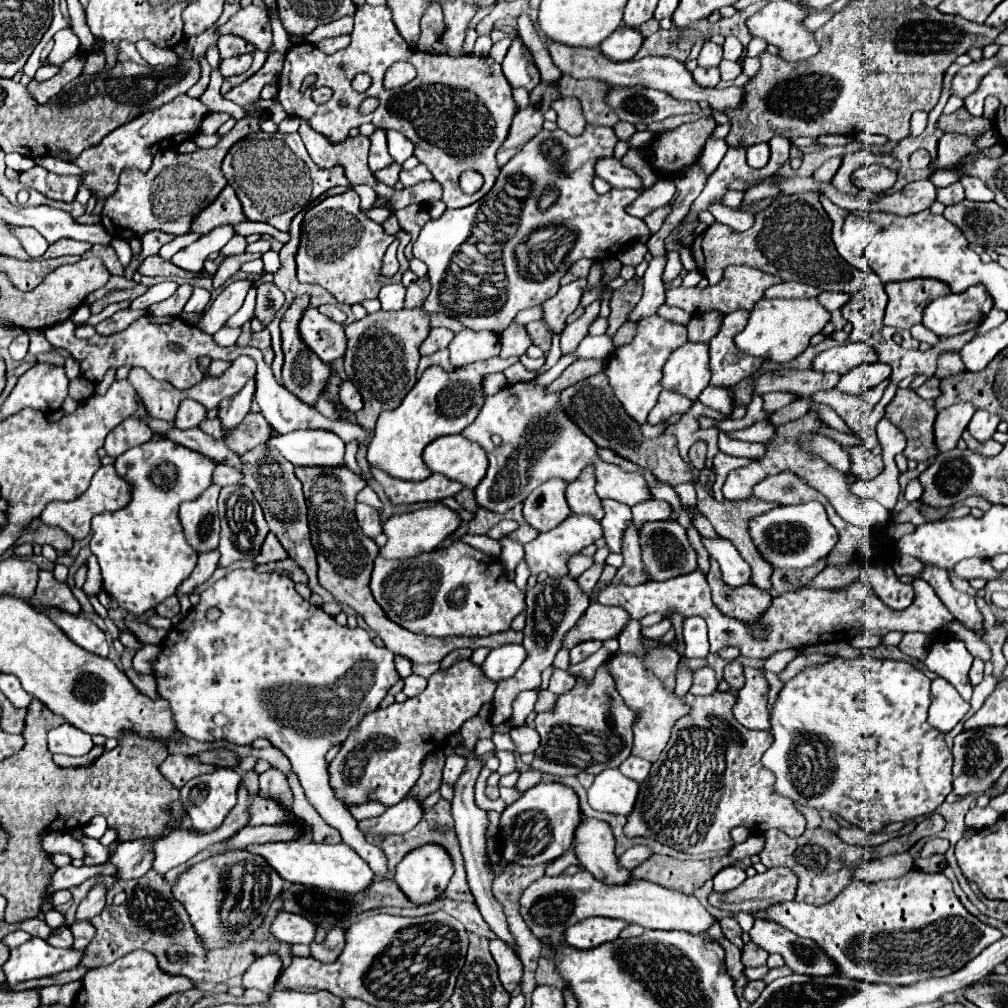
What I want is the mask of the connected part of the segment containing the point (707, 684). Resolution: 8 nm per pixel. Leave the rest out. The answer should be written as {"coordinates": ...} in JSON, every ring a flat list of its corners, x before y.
{"coordinates":[[704,667,704,669,698,669,694,673,694,683,690,687,690,693,706,697,706,695,712,695,716,691,716,687,718,687,718,679,714,675,714,669]]}

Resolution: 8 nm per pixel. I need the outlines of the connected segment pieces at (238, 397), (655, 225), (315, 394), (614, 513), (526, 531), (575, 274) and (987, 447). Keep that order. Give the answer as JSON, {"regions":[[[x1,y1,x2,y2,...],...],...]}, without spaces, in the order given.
{"regions":[[[250,379,244,385,244,389,240,389,240,393,220,401,218,419,222,423,222,431,224,433,232,433,242,423,242,419,250,413,254,391,256,391,256,383,254,383,254,379]],[[664,205,664,207,656,209,656,211,652,211,648,217,644,217,644,223,648,225,650,233,656,233,660,229,660,225,664,223,664,219,666,219,668,213,670,213,670,205]],[[298,295,290,307,284,311,284,317,280,321,280,329,282,329,282,349,284,349,284,367,282,367,282,379,284,379,284,387,288,391,292,391,298,399,302,399,308,405,314,405,316,399,322,395,320,391,324,389,324,381,330,377,330,367,324,365,306,345,304,341,300,341,300,333,298,333,298,323,300,317,304,315,304,309,308,309,310,305,310,295]],[[604,499,602,505,604,505,604,511,606,511,606,515,604,515,604,519,602,519,604,539,606,539,608,547,610,547,614,553,620,553,624,529,628,529,628,523,630,523,630,519,632,519,630,507,628,507,628,505,622,505,622,503,618,503,618,501,612,501,612,499]],[[524,523,516,531,512,532,507,537,514,541,519,541,522,544,527,544,532,539,535,539,538,533,539,532,536,529,534,529,527,523]],[[580,259,580,261,576,261,576,263,574,263,574,265,568,269,568,273,562,277,560,285,566,285,566,283,570,283,572,279,586,277,586,275,588,275,588,271,590,271,590,265,592,265,592,261,588,261,588,259]],[[964,431,962,439,966,441,968,449,972,449,972,451,976,451,976,453,980,453,980,455,996,455,996,453,1002,451,1002,445,996,443,994,439,988,439,988,441,982,441,982,443,980,443,980,441,976,441,968,431]]]}

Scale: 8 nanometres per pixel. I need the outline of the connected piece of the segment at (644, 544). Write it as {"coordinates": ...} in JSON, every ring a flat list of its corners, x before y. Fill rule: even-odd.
{"coordinates":[[666,521,666,527,660,527,660,523,646,523,640,529,640,547,644,567,654,581,672,579,678,575,692,573,696,569,696,551,690,547,686,531,674,521]]}

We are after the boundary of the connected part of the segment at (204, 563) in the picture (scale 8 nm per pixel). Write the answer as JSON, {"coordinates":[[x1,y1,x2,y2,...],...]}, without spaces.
{"coordinates":[[218,551,198,553,196,569,186,577,186,581,182,581,178,593,192,593,198,585,202,585,204,581,208,581,212,577,216,567,218,567]]}

